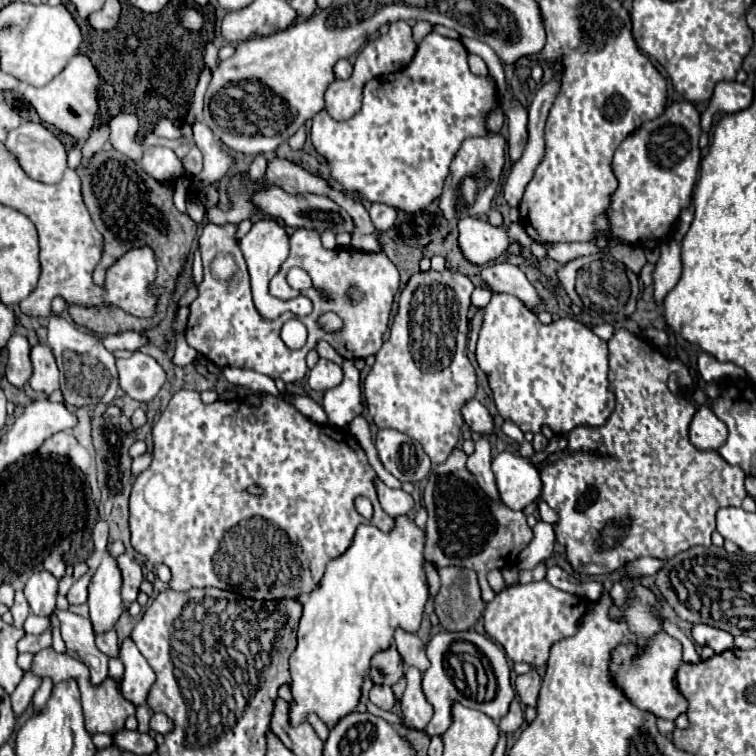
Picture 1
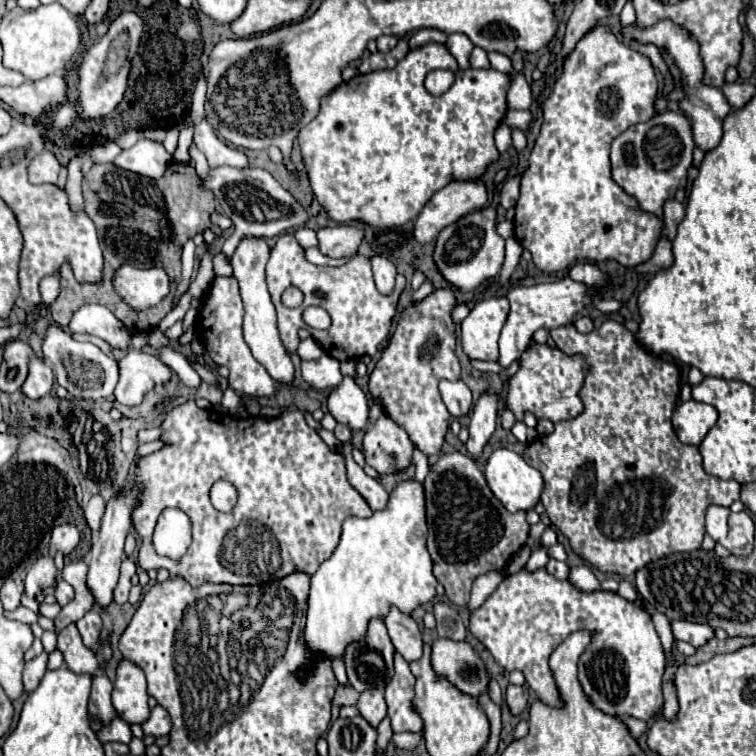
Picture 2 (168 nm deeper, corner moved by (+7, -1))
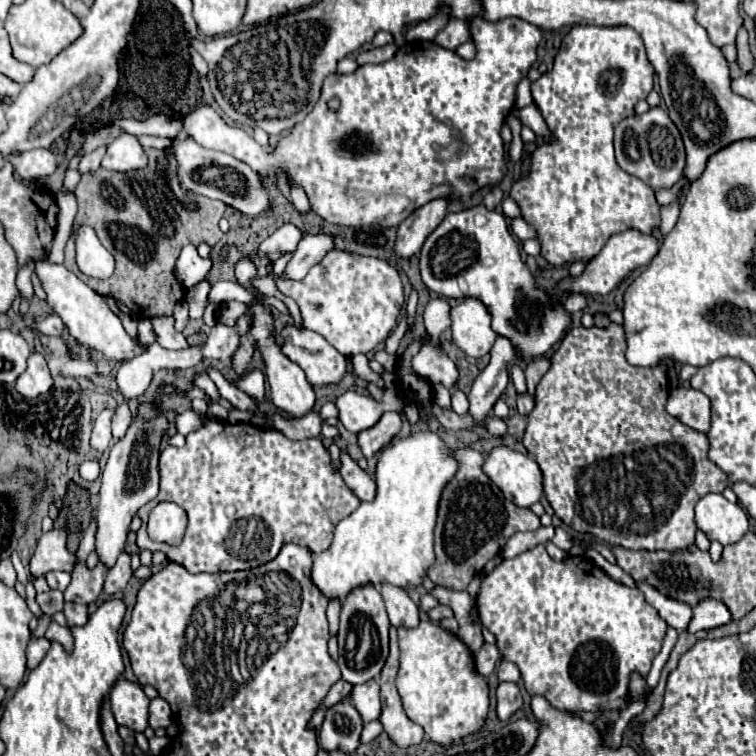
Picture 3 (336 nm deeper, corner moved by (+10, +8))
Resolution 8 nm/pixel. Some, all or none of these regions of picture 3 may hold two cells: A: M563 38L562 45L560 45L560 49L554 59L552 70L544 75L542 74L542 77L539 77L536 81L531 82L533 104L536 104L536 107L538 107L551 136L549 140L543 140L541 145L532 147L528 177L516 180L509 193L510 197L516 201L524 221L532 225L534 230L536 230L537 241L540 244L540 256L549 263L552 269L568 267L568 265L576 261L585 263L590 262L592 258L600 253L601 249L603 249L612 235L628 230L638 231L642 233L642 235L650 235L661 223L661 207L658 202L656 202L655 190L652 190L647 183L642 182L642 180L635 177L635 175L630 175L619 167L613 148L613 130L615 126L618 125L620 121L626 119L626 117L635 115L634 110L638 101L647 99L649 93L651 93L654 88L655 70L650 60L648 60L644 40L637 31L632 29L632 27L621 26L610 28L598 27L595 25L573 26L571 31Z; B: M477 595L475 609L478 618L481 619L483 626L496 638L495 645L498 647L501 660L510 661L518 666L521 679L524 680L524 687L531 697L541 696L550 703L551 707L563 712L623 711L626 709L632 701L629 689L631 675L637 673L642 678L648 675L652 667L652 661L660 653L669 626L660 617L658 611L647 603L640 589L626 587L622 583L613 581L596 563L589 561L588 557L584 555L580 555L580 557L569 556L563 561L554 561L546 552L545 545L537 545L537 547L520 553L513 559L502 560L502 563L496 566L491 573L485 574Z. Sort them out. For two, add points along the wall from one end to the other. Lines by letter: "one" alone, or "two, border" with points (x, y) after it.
A: one
B: one

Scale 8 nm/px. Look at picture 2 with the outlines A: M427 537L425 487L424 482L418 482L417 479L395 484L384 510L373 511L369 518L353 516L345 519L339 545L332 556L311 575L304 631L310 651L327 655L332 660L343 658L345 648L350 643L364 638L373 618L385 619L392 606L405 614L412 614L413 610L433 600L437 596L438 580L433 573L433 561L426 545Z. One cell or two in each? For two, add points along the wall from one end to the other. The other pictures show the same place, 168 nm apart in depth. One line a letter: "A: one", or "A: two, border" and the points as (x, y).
A: one

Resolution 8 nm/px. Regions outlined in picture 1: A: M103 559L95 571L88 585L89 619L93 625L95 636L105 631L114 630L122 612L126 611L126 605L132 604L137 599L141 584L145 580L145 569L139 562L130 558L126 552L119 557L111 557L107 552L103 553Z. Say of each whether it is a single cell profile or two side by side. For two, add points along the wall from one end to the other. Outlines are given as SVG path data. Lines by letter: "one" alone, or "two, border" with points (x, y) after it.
A: two, border (116, 558), (115, 563), (121, 577), (120, 597), (125, 605)

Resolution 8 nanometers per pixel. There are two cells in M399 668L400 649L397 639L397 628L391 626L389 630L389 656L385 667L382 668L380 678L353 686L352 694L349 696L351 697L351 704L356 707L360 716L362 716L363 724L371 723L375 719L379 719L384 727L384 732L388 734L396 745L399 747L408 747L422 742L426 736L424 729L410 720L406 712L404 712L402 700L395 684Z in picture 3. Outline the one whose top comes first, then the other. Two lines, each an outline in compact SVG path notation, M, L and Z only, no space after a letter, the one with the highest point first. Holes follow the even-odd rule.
M397 628L389 630L389 656L385 667L382 668L379 680L381 696L380 723L384 732L399 747L415 745L426 737L424 729L410 720L404 712L402 700L395 681L400 668L400 649L397 639Z
M370 680L366 683L353 686L351 704L356 707L363 724L374 722L381 715L381 696L379 680Z

